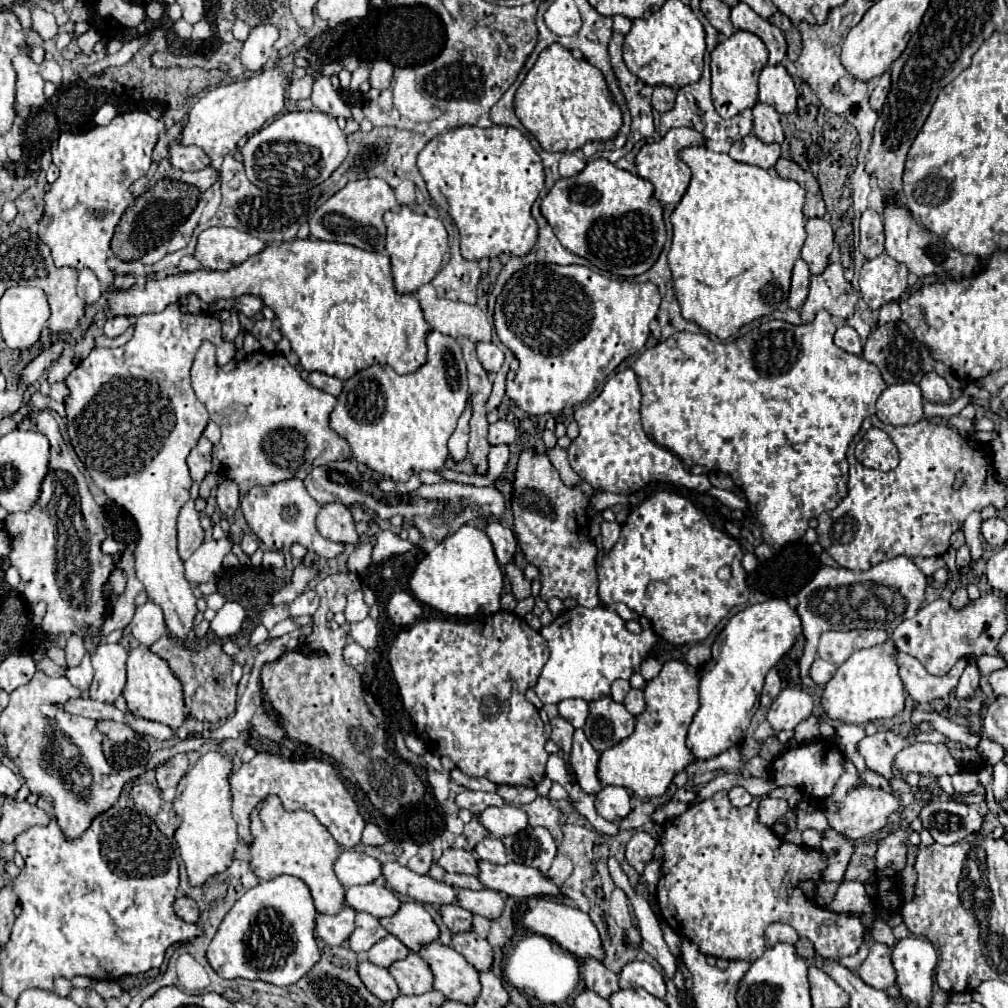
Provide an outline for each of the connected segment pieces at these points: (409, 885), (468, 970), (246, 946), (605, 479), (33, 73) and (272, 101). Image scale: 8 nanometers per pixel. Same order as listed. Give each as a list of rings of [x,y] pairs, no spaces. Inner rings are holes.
[[[398,862],[382,864],[382,874],[386,878],[388,888],[392,888],[398,894],[410,896],[416,902],[430,904],[434,908],[456,902],[456,890],[452,886],[438,882],[428,874],[420,876]]]
[[[436,940],[424,944],[418,956],[422,956],[428,962],[434,974],[434,990],[442,992],[450,1000],[470,1006],[474,1004],[476,996],[480,994],[478,970],[472,964],[468,964],[462,954]]]
[[[294,876],[262,880],[248,890],[218,926],[206,958],[222,978],[264,980],[276,986],[298,982],[318,960],[320,950],[314,936],[316,908],[308,886]]]
[[[628,368],[624,372],[616,372],[614,378],[606,382],[598,398],[576,408],[574,418],[578,420],[580,434],[568,448],[568,462],[572,470],[594,488],[624,496],[638,492],[650,482],[672,482],[700,492],[708,490],[710,482],[706,474],[694,476],[684,468],[676,454],[646,436],[640,424],[640,398],[642,394],[638,390],[636,374]]]
[[[18,54],[12,60],[12,66],[16,70],[16,102],[22,106],[42,106],[46,98],[38,64],[28,54]]]
[[[278,68],[262,70],[258,76],[240,80],[228,86],[216,86],[210,92],[204,92],[200,100],[188,112],[188,122],[180,132],[180,146],[200,146],[210,158],[212,166],[220,174],[220,164],[224,156],[235,152],[238,140],[246,134],[258,132],[266,122],[274,120],[284,108],[288,80]]]

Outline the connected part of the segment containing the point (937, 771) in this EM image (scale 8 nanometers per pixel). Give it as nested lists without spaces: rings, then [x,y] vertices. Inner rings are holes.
[[[920,742],[912,744],[896,754],[894,766],[900,772],[918,772],[926,774],[928,778],[938,778],[942,774],[956,774],[960,772],[962,764],[950,758],[950,752],[944,744],[930,744]]]

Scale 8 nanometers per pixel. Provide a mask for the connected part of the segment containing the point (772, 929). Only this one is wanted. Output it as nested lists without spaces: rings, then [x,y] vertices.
[[[770,924],[766,928],[766,946],[772,948],[776,942],[788,942],[788,944],[796,944],[798,942],[798,934],[796,930],[792,930],[792,926],[788,924]]]

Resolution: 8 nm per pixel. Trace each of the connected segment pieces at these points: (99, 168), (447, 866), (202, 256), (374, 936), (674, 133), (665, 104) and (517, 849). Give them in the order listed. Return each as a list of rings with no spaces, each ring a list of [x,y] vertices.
[[[134,110],[118,114],[108,126],[96,126],[82,134],[60,134],[52,150],[60,176],[44,194],[44,214],[38,226],[38,236],[50,246],[56,266],[90,268],[100,278],[104,292],[114,286],[114,272],[106,266],[110,240],[120,216],[134,202],[128,188],[148,172],[150,154],[162,130],[162,118]]]
[[[448,848],[442,852],[442,856],[436,860],[446,872],[460,872],[460,874],[474,874],[478,876],[478,860],[468,850],[456,850]]]
[[[214,226],[206,228],[198,236],[194,258],[206,270],[228,270],[248,260],[248,256],[264,250],[266,244],[248,232],[236,228]]]
[[[358,912],[356,914],[356,930],[352,930],[352,938],[348,938],[346,944],[354,952],[366,952],[386,934],[388,932],[380,926],[378,918],[364,914],[364,912]]]
[[[672,128],[668,130],[666,136],[662,136],[658,142],[648,142],[644,144],[638,154],[636,154],[636,172],[644,180],[650,180],[654,186],[654,196],[662,204],[678,204],[680,198],[684,196],[688,184],[690,184],[690,168],[678,158],[678,152],[686,146],[698,146],[702,144],[704,138],[692,128]]]
[[[656,86],[654,94],[652,94],[652,108],[662,114],[674,106],[674,100],[676,100],[676,88]]]
[[[526,828],[518,834],[502,838],[502,842],[512,862],[538,868],[542,874],[550,870],[556,856],[556,842],[544,828]]]

